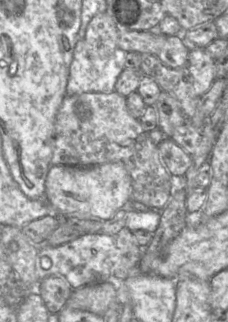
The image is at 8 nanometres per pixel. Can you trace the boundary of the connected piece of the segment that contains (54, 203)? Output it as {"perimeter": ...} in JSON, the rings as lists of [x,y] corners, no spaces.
{"perimeter":[[[118,162],[79,167],[51,165],[45,181],[44,197],[58,213],[78,219],[111,218],[131,202],[132,179],[125,166]]]}

